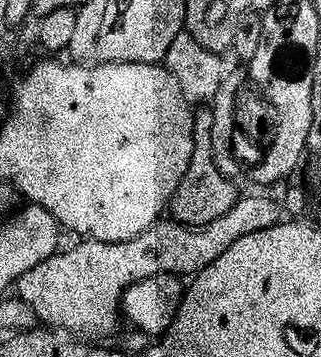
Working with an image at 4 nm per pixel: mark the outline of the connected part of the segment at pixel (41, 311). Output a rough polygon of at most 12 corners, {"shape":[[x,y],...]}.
{"shape":[[260,199],[205,227],[159,221],[125,243],[83,241],[30,269],[18,298],[84,341],[121,330],[124,295],[195,277],[275,227]]}

